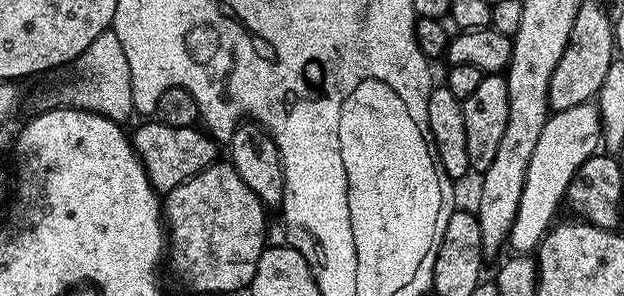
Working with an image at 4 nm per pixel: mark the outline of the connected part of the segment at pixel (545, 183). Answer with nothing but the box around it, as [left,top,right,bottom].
[508,102,602,253]

